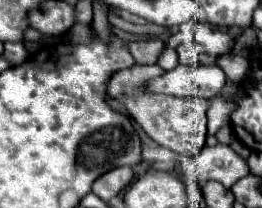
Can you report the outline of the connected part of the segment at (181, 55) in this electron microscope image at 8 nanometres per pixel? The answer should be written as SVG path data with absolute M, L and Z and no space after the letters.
M184 41L176 47L180 65L198 65L198 63L206 63L206 65L216 65L218 57L216 55L208 55L198 51L198 47L192 41Z

